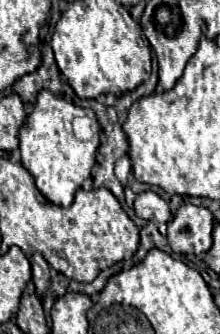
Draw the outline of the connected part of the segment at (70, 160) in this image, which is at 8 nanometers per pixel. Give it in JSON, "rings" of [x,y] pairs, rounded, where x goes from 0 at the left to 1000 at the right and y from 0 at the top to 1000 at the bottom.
{"rings":[[[191,266],[173,302],[155,308],[155,332],[91,380],[100,494],[145,518],[182,578],[273,620],[309,620],[336,602],[336,578],[409,530],[455,434],[445,404],[427,404],[409,422],[364,422],[336,404],[327,362],[355,344],[391,344],[391,332],[282,290],[255,290],[218,266]]]}

